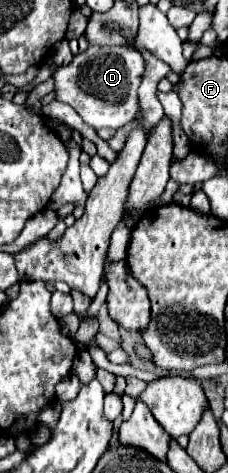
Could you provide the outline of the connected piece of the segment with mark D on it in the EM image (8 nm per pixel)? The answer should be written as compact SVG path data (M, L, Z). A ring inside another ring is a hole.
M90 46L86 52L74 56L68 66L60 66L54 74L56 82L56 100L70 104L84 122L92 124L94 128L112 128L118 130L134 120L138 112L138 84L142 80L142 56L138 56L136 48L124 46Z

